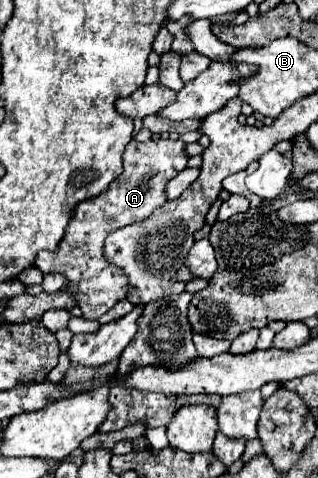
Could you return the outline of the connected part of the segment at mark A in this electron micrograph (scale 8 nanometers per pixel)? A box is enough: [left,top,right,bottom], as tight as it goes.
[35,138,187,320]

